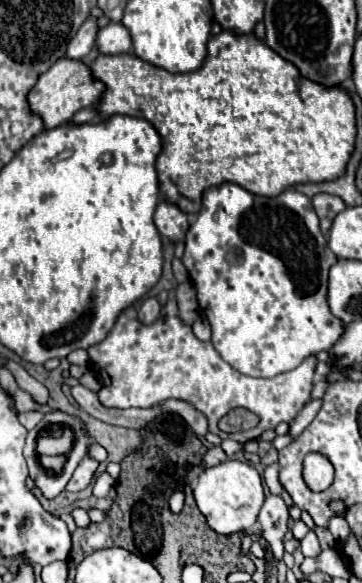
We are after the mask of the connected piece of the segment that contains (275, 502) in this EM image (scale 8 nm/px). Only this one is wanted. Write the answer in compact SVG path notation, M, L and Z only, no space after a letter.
M269 494L259 512L259 524L263 528L263 538L269 542L271 548L281 546L283 534L287 532L287 522L289 522L287 504L283 502L281 496Z

